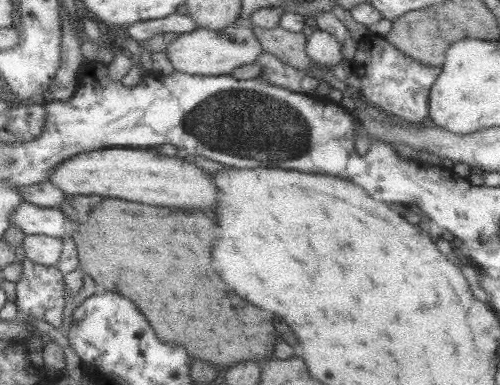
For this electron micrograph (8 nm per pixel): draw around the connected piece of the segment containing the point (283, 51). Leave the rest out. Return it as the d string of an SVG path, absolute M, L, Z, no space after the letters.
M250 26L253 35L261 44L262 51L274 55L283 63L307 71L309 66L320 69L327 69L324 65L316 65L307 57L305 53L306 39L305 35L299 33L291 33L281 26L265 29L257 26Z

